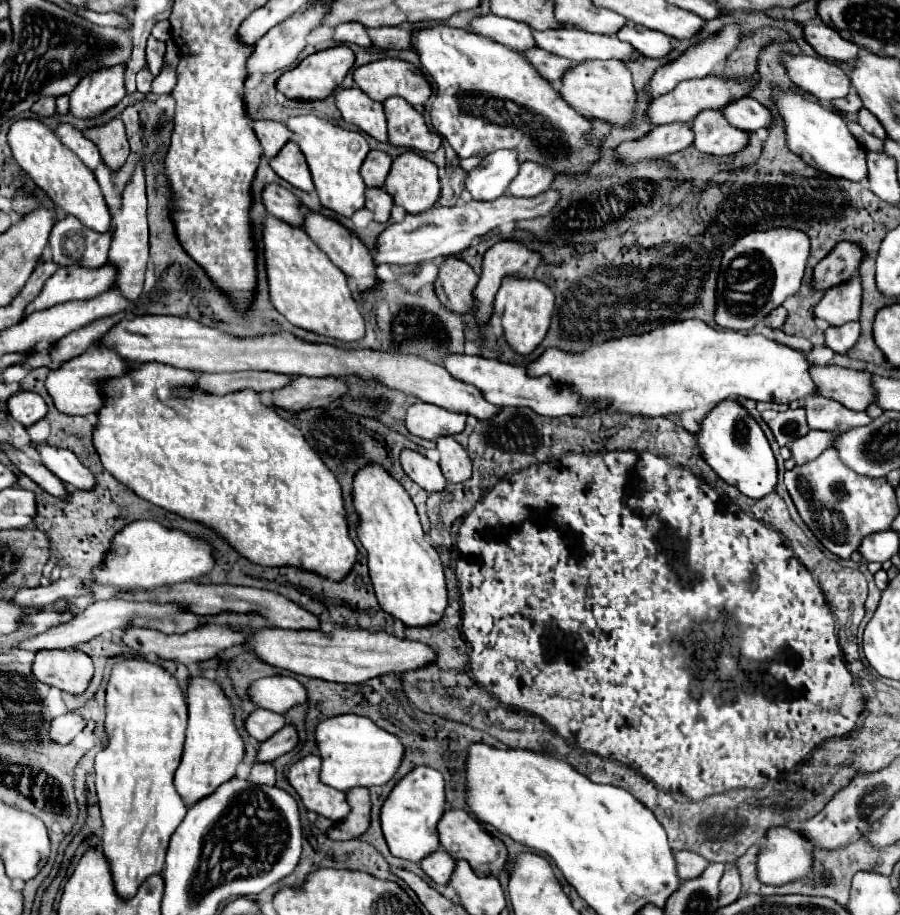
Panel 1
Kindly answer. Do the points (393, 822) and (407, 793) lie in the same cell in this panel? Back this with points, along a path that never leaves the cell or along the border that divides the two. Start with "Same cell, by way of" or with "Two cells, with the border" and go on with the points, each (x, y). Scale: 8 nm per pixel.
Same cell, by way of (397, 813)

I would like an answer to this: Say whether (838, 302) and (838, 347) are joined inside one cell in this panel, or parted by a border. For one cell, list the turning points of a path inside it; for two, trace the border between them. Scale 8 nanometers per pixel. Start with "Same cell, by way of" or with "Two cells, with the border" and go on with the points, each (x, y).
Two cells, with the border (830, 326), (840, 327), (845, 323), (850, 323), (851, 321), (859, 320)

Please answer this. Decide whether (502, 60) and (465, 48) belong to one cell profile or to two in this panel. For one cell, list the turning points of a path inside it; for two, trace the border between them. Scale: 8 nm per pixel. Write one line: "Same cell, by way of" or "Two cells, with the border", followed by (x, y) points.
Same cell, by way of (484, 52)

